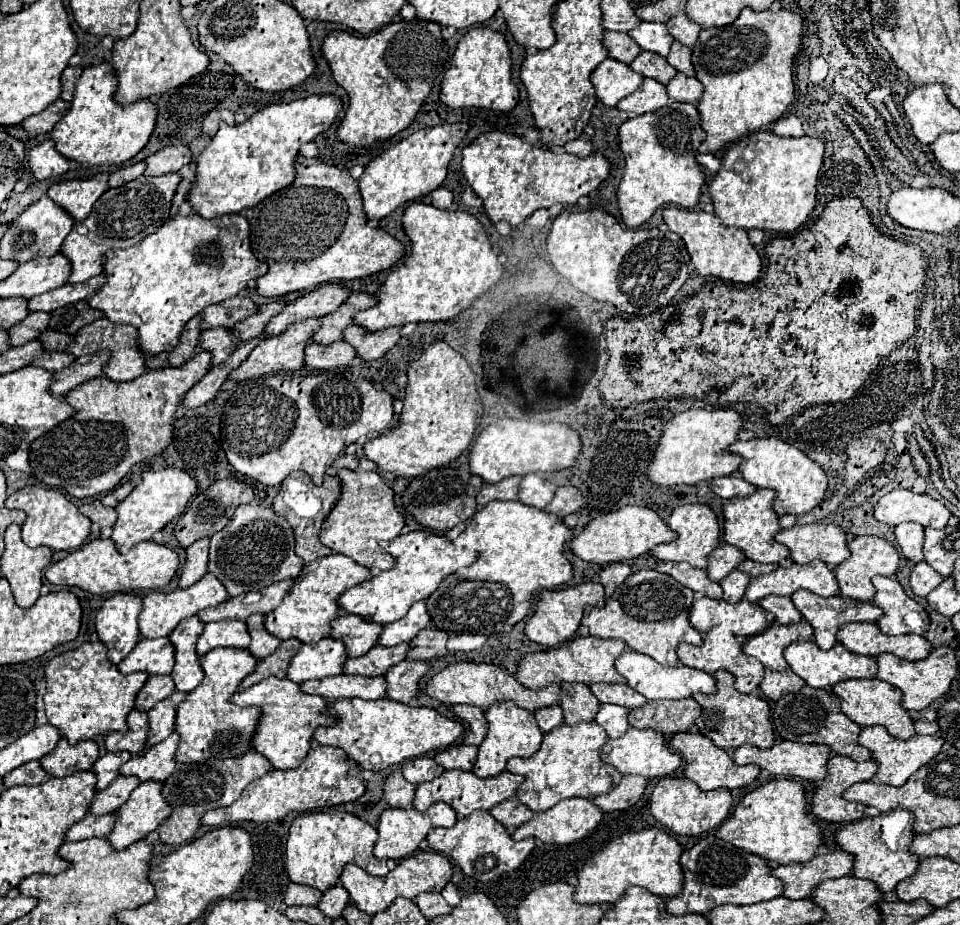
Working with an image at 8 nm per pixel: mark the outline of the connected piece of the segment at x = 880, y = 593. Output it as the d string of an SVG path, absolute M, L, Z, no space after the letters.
M875 576L873 586L877 588L873 602L885 612L883 618L877 620L883 634L925 634L925 630L929 630L929 614L919 602L907 596L895 578Z

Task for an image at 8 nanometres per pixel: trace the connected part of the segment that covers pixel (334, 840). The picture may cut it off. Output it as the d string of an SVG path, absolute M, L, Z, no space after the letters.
M309 812L297 816L291 824L287 840L289 880L325 892L339 882L345 864L361 866L365 872L373 876L387 876L389 874L387 860L379 860L373 856L375 842L377 830L349 812Z

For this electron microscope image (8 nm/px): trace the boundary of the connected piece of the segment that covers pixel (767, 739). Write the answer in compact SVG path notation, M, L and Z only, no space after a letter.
M719 670L713 676L717 680L717 692L693 696L703 706L703 714L697 720L699 732L709 736L715 746L725 748L725 750L735 750L743 744L751 744L757 748L771 748L775 744L775 732L769 720L769 710L771 710L769 704L763 698L757 698L753 694L737 692L733 674Z

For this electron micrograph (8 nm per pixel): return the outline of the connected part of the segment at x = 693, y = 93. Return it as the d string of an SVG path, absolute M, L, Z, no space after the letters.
M677 74L669 84L667 84L667 94L675 102L697 102L701 98L701 82L695 76L685 76Z

